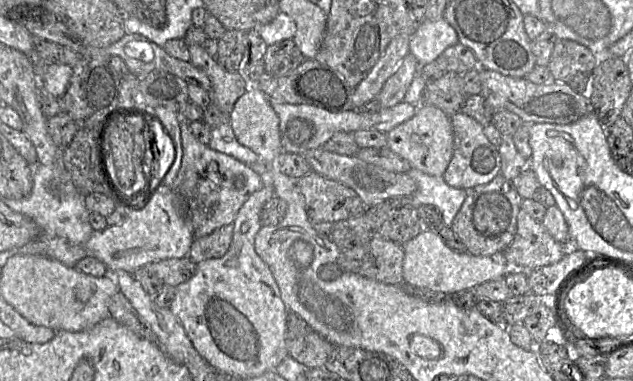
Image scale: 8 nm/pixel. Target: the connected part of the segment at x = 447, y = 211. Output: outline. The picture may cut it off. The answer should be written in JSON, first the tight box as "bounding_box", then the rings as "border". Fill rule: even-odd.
{"bounding_box":[407,168,467,227],"border":[[[414,168],[407,173],[417,183],[417,189],[411,195],[413,204],[435,206],[442,214],[443,223],[450,227],[467,197],[467,190],[451,187],[443,177],[431,176]]]}

